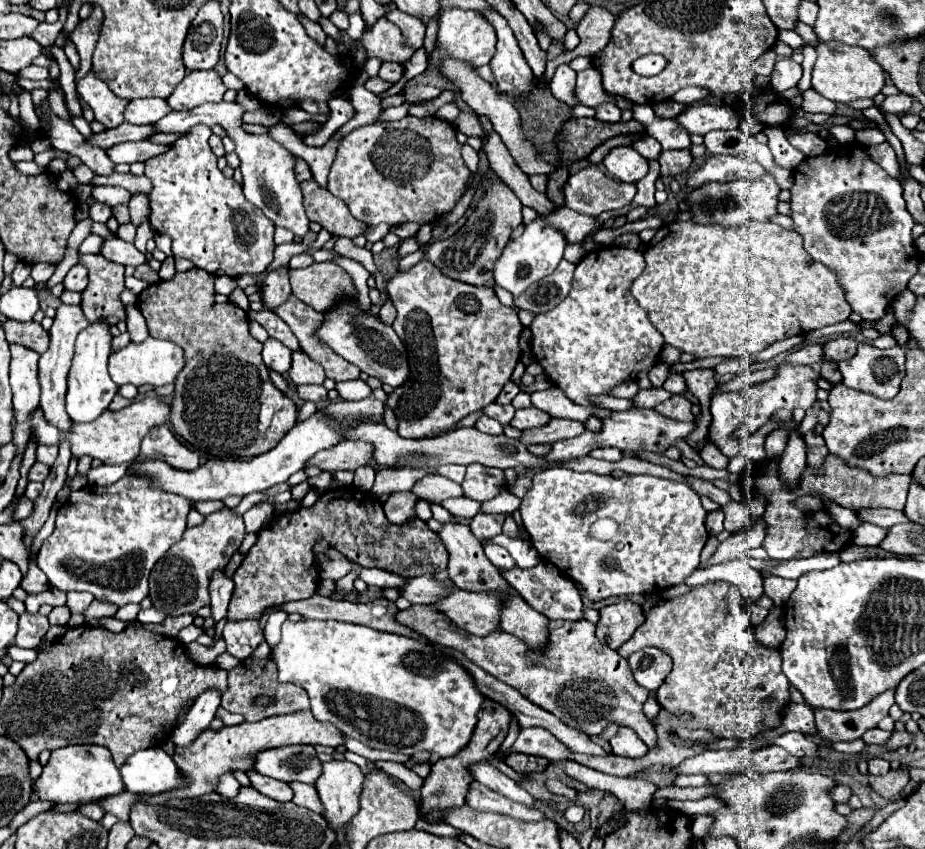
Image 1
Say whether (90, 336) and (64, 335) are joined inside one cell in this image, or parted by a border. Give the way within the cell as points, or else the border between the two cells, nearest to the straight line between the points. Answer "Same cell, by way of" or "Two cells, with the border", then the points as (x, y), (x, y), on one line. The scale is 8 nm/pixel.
Two cells, with the border (68, 415), (66, 410), (67, 377), (71, 368), (75, 341), (78, 334), (90, 322)

